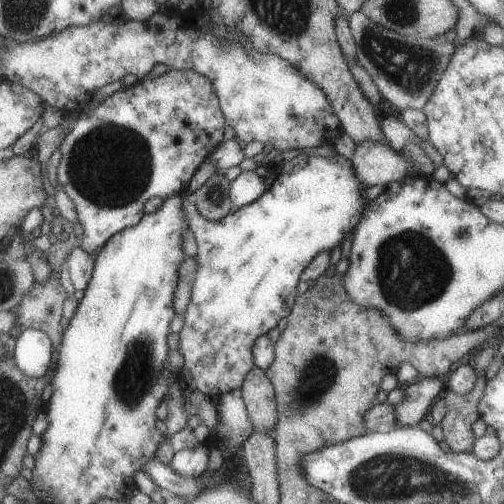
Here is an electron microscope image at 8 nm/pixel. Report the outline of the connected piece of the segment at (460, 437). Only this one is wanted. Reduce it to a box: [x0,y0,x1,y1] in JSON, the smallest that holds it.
[441,372,487,455]

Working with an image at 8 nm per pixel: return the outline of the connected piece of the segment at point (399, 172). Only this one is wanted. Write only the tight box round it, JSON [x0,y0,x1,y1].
[351,139,412,188]

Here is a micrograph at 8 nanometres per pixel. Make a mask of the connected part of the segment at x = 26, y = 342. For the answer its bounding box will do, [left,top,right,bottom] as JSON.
[14,329,52,379]

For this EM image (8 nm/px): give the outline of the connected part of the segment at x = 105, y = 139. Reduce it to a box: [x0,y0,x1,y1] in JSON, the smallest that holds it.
[56,69,227,256]

